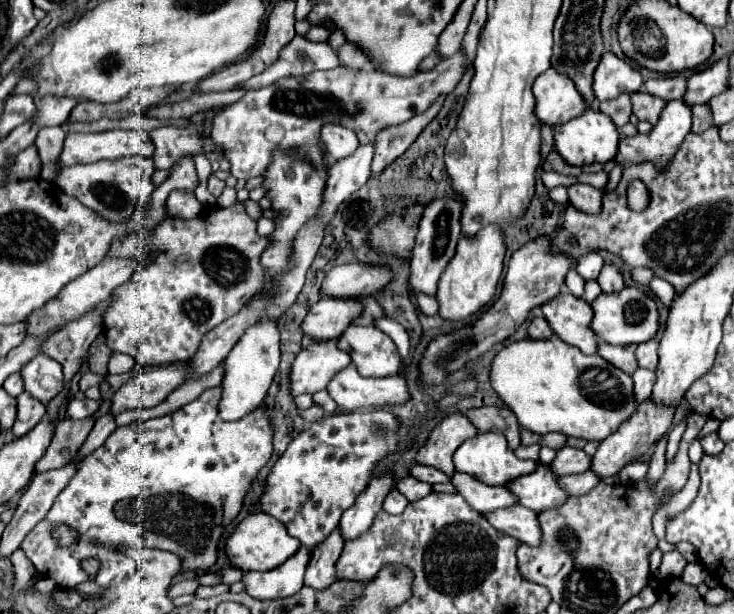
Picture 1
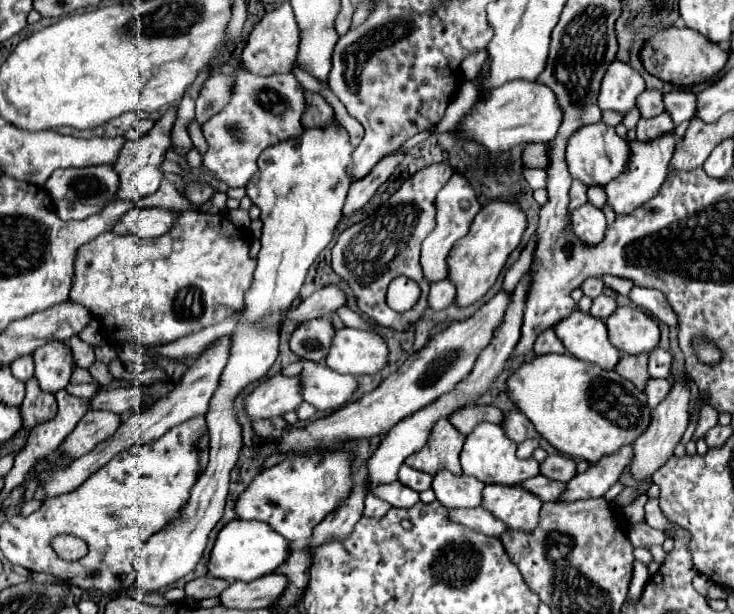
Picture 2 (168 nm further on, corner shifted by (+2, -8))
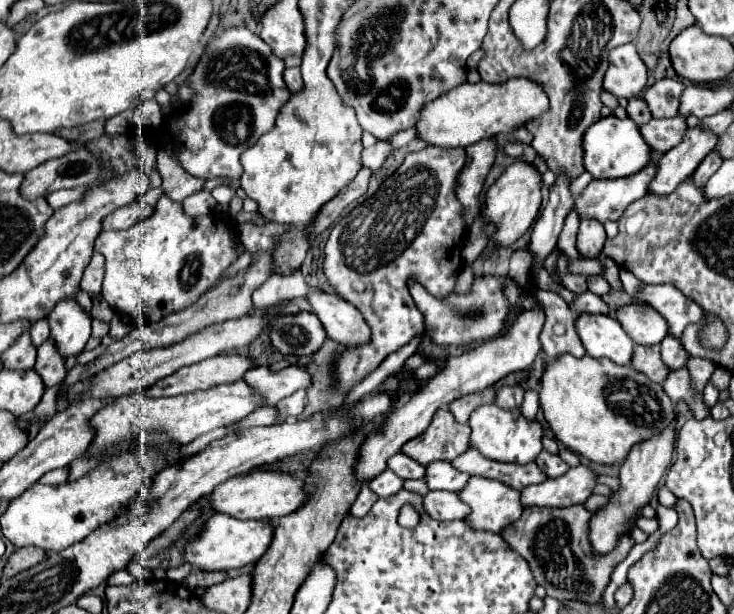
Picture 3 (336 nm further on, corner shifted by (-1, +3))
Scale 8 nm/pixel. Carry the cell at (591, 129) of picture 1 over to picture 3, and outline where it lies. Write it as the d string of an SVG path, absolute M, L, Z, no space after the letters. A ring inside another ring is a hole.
M614 115L604 117L588 127L584 133L584 167L592 173L596 179L618 179L638 173L650 163L652 149L642 139L638 127L632 119L618 119Z

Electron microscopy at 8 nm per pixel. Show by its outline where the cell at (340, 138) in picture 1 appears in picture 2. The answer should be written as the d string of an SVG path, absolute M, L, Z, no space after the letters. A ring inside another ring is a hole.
M305 92L305 94L307 94L309 110L301 118L303 126L305 128L325 128L325 126L333 124L335 122L335 112L323 100L323 96L321 94L315 94L315 92Z

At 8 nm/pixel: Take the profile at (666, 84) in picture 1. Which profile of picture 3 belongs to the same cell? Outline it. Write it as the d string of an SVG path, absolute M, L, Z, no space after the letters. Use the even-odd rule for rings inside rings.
M632 97L632 99L628 101L626 113L628 113L628 117L630 117L638 127L640 127L640 125L644 125L644 123L648 123L648 121L652 119L652 115L650 115L650 111L648 111L648 105L646 105L646 101L642 101L640 97Z

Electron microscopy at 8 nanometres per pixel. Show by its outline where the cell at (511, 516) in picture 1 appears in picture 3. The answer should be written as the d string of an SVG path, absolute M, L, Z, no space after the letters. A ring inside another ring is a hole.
M428 491L424 495L424 511L432 519L440 521L454 521L464 519L468 515L468 505L464 505L458 497L458 493L448 491Z

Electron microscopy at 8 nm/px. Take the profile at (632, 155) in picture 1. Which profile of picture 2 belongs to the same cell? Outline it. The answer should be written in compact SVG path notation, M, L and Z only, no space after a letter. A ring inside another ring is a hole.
M665 134L665 136L659 136L649 142L639 142L639 140L629 142L631 152L629 152L629 160L627 160L623 174L605 186L607 204L615 210L615 214L631 214L637 206L641 206L643 202L647 202L659 194L659 190L669 174L669 160L673 158L675 146L677 146L675 134Z

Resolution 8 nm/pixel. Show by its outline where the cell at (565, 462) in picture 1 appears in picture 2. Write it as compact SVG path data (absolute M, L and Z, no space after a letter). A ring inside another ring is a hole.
M555 454L555 456L547 456L541 462L541 474L551 478L551 480L569 482L577 474L577 466L575 466L575 462L569 456Z

